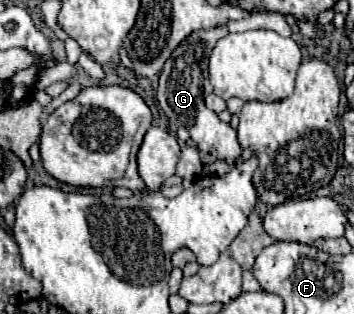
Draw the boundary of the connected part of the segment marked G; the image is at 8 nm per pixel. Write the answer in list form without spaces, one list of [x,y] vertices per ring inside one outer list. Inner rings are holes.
[[[216,26],[210,30],[198,30],[190,34],[166,60],[164,70],[160,74],[160,86],[156,100],[164,114],[170,118],[170,122],[176,122],[176,126],[184,126],[190,132],[190,138],[198,144],[198,150],[212,154],[216,160],[224,160],[228,164],[236,164],[242,156],[242,148],[238,146],[236,130],[232,130],[230,124],[220,122],[216,112],[208,110],[204,106],[204,82],[208,74],[208,56],[214,48],[214,44],[228,34],[226,26]]]

